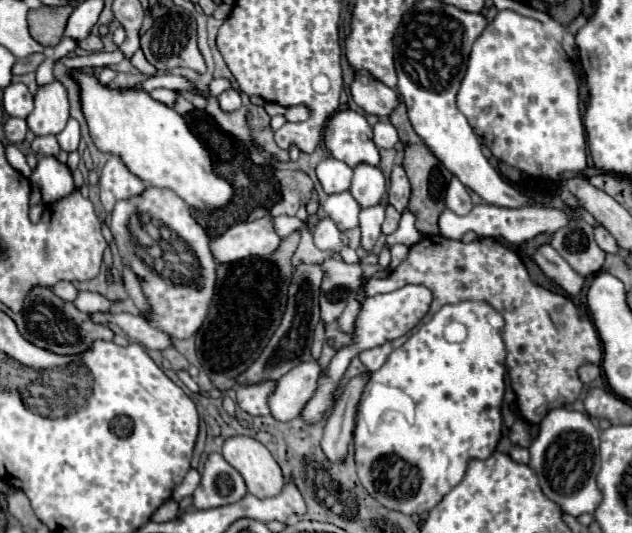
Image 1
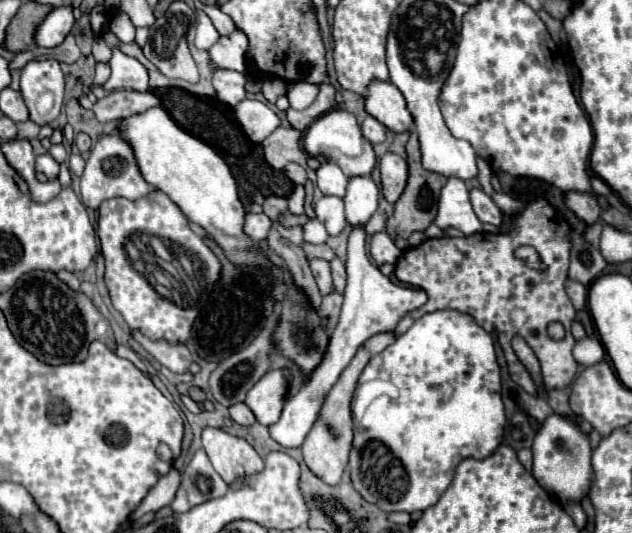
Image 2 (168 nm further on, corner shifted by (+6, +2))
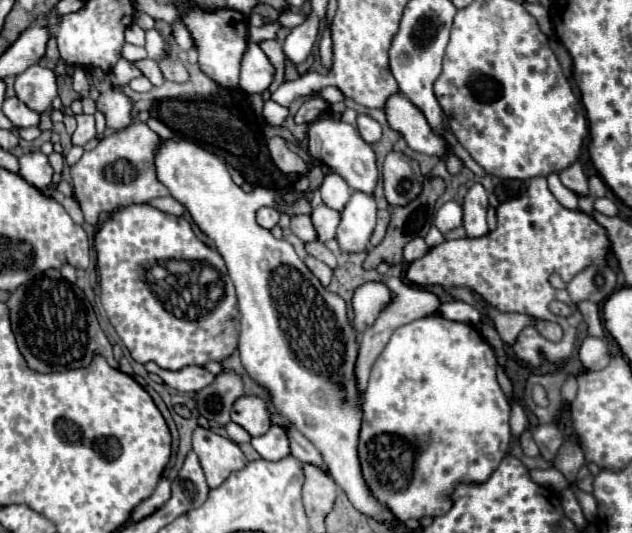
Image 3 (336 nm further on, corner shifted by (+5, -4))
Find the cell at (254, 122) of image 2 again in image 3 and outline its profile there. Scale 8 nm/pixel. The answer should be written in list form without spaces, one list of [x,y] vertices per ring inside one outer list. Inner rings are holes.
[[[267,100],[265,108],[263,108],[263,116],[271,126],[281,126],[283,120],[289,116],[289,108],[285,108],[273,100]]]

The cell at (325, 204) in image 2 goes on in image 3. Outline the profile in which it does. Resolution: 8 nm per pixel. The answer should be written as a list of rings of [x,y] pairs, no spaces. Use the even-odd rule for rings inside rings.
[[[325,204],[317,206],[317,208],[311,212],[311,222],[313,222],[315,230],[317,230],[317,240],[319,240],[319,242],[327,242],[327,240],[335,238],[339,220],[341,220],[341,214],[339,214],[339,212],[327,208]]]

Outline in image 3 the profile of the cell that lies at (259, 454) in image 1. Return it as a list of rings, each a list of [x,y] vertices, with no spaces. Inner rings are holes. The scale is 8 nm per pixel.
[[[201,426],[193,432],[193,452],[199,456],[209,488],[221,486],[231,472],[241,470],[247,464],[243,452],[233,440]]]

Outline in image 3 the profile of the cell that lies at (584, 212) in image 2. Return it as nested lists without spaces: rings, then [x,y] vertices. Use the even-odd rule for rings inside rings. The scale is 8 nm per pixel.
[[[573,162],[573,164],[567,166],[565,170],[561,170],[559,178],[561,178],[561,182],[563,182],[567,188],[571,188],[575,194],[579,194],[579,196],[587,196],[587,194],[589,194],[587,176],[583,174],[581,162]]]

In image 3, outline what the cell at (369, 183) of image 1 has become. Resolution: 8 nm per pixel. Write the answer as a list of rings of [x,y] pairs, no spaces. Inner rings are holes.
[[[353,192],[345,210],[341,212],[341,222],[337,226],[337,242],[343,252],[363,252],[369,248],[369,238],[375,228],[377,204],[375,198],[363,192]]]

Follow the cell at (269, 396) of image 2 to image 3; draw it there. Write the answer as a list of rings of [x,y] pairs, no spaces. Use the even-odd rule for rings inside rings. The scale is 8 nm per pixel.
[[[241,396],[233,404],[231,410],[231,422],[245,428],[251,436],[261,436],[271,428],[269,422],[269,410],[265,406],[265,400],[257,396]]]

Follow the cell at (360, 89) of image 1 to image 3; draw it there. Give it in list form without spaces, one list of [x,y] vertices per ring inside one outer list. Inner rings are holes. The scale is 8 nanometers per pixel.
[[[393,94],[385,106],[385,112],[391,128],[401,132],[413,150],[439,158],[447,154],[445,138],[433,132],[423,112],[403,94]]]

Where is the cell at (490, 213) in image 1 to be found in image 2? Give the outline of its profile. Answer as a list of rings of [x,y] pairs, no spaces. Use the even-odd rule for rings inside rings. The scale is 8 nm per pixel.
[[[472,190],[470,192],[470,202],[472,202],[472,208],[474,208],[474,212],[476,212],[476,216],[478,216],[480,222],[488,222],[488,224],[494,224],[498,228],[502,226],[504,214],[496,206],[496,202],[492,200],[492,196],[488,196],[482,190]]]

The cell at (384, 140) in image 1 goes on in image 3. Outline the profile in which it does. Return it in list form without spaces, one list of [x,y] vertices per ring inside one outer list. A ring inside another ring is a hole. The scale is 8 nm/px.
[[[359,114],[357,116],[357,128],[359,128],[363,140],[369,142],[369,144],[373,144],[373,142],[377,142],[381,138],[381,126],[379,126],[379,122],[373,120],[367,114]]]

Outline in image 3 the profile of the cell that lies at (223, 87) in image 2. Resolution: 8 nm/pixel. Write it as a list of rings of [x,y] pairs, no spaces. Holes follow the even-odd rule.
[[[189,6],[181,12],[181,22],[189,30],[193,38],[193,46],[199,54],[199,68],[213,78],[223,88],[235,88],[239,84],[239,66],[241,58],[247,50],[247,16],[229,10],[229,8],[217,8],[217,10],[203,10],[201,6]]]

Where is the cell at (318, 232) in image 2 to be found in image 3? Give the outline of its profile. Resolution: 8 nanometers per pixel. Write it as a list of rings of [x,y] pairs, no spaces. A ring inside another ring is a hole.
[[[299,214],[299,216],[291,216],[291,232],[301,238],[303,242],[313,242],[317,240],[317,234],[315,234],[315,228],[311,224],[311,218],[305,216],[305,214]]]

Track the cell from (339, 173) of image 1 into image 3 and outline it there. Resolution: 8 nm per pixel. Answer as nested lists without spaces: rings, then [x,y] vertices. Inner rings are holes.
[[[327,174],[323,184],[321,184],[321,188],[319,188],[319,192],[321,192],[323,202],[329,208],[337,210],[337,212],[341,212],[345,208],[347,200],[353,194],[353,190],[347,186],[347,182],[339,174]]]

